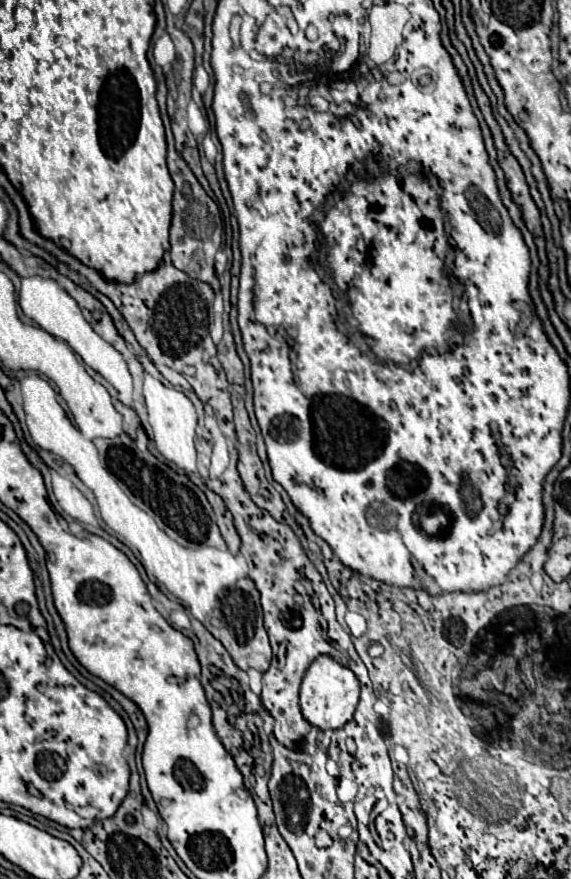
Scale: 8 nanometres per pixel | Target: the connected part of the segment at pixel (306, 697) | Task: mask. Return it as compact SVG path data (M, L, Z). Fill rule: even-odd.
M320 655L312 661L308 667L302 687L300 687L300 707L302 715L320 729L338 729L344 723L348 723L356 711L360 699L360 681L358 677L340 661L336 661L330 655Z

